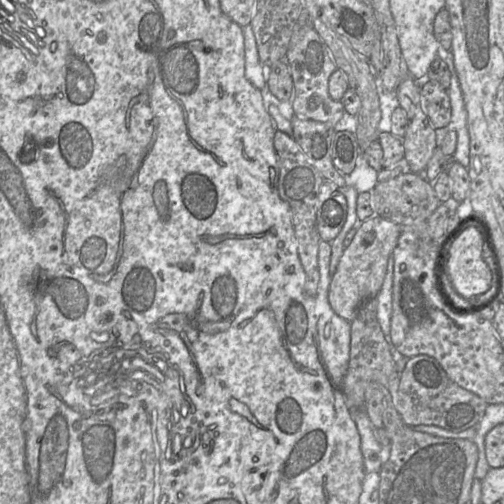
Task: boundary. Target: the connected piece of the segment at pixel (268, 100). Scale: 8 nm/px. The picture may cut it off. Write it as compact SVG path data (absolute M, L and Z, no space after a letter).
M250 25L241 28L244 40L245 78L252 87L260 92L262 99L267 105L275 104L277 100L266 88L267 68L263 66L259 59L254 32Z

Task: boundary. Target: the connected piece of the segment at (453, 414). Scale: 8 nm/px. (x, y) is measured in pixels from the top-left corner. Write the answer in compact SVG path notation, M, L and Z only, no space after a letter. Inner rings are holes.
M427 355L409 358L399 379L394 407L408 426L433 425L462 432L475 427L488 407L482 398L451 381L438 361Z

